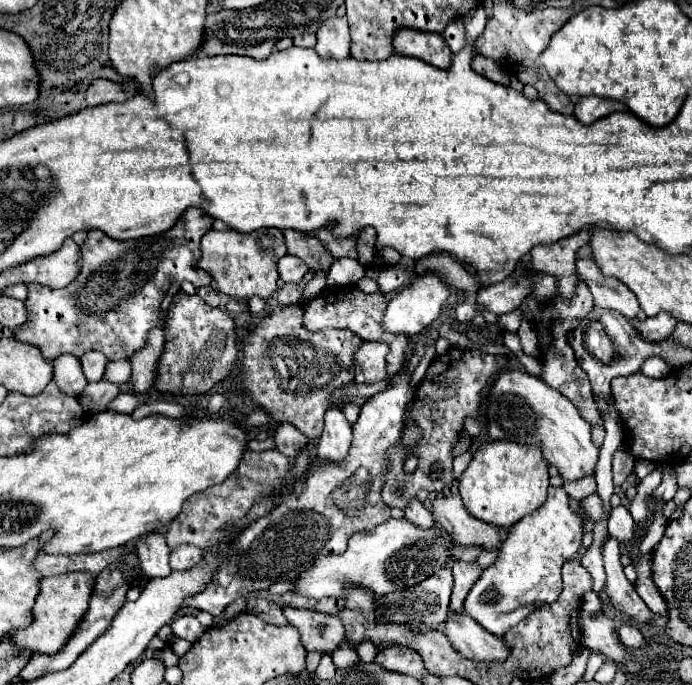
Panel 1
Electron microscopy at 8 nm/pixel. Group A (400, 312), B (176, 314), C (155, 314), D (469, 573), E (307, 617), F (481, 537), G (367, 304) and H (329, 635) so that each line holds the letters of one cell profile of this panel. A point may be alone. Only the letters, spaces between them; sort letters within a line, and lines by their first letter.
A
B
C
D
E H
F
G

